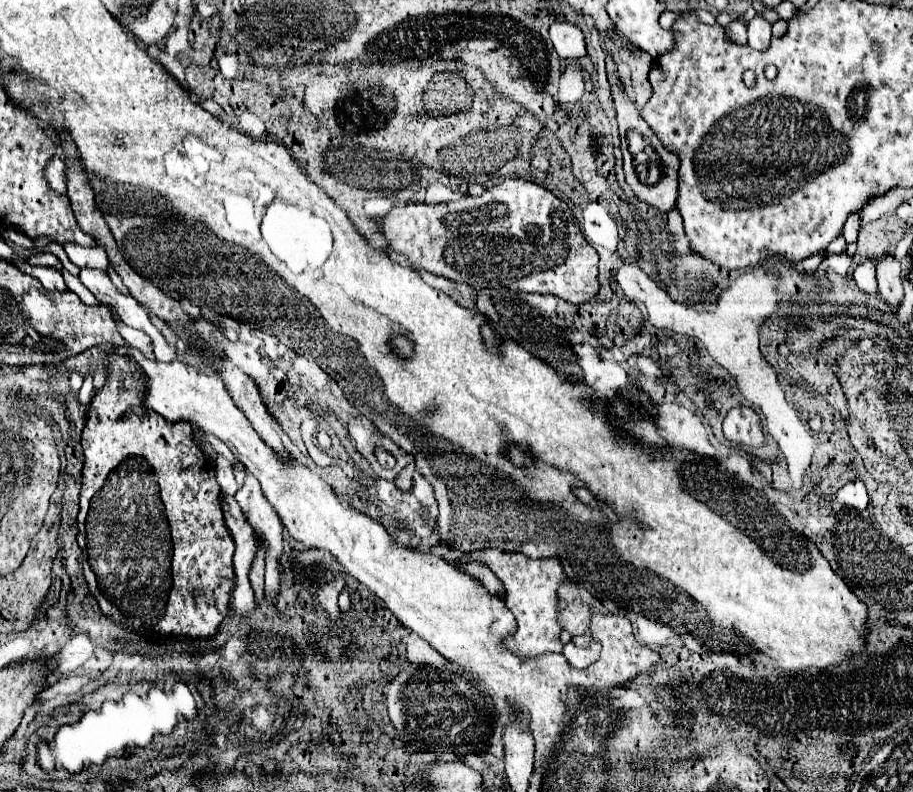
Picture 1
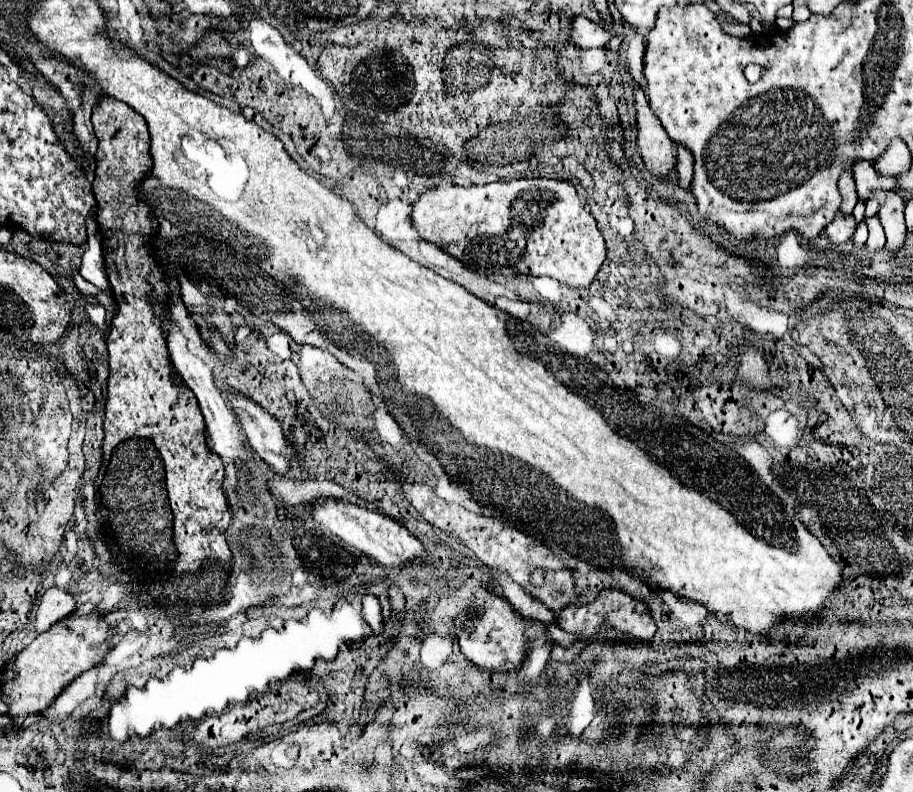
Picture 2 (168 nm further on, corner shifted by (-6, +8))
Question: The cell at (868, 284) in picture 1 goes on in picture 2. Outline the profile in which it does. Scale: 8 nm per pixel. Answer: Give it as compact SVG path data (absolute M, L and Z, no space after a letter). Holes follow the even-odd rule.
M865 217L863 219L867 223L867 229L869 229L869 239L867 239L867 249L871 251L877 251L885 245L885 233L883 233L883 227L881 227L881 221L879 217Z

